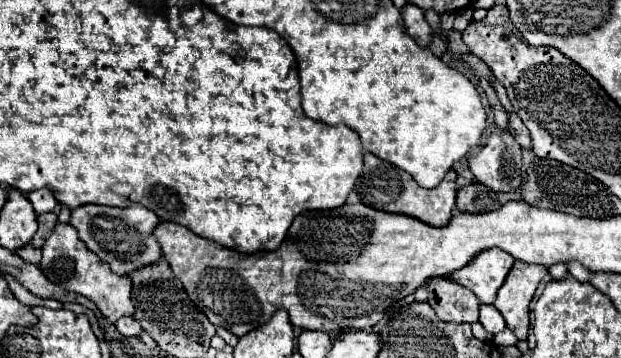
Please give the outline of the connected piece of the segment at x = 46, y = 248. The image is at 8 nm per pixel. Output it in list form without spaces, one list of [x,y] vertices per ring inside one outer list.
[[[57,224],[57,230],[53,230],[53,234],[43,244],[43,258],[39,262],[39,270],[63,290],[87,296],[109,322],[115,322],[121,316],[131,316],[135,310],[131,302],[131,280],[113,274],[109,266],[105,266],[101,258],[97,258],[97,254],[93,254],[79,240],[77,230],[69,224]]]

